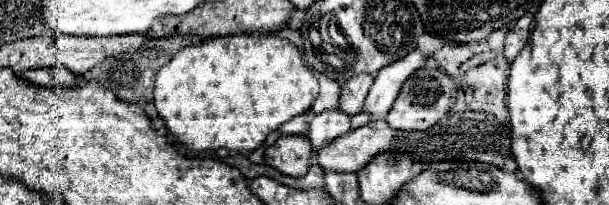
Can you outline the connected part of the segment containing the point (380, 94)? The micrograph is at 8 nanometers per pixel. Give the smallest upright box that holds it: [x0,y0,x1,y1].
[363,50,427,118]

